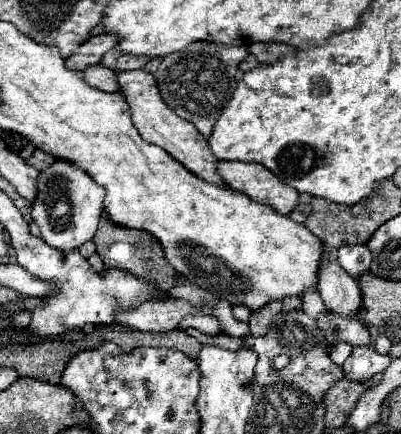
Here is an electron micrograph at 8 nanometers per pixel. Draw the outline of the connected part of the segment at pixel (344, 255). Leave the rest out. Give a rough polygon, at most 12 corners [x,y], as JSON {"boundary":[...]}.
{"boundary":[[344,245],[338,261],[352,277],[370,267],[366,245]]}

